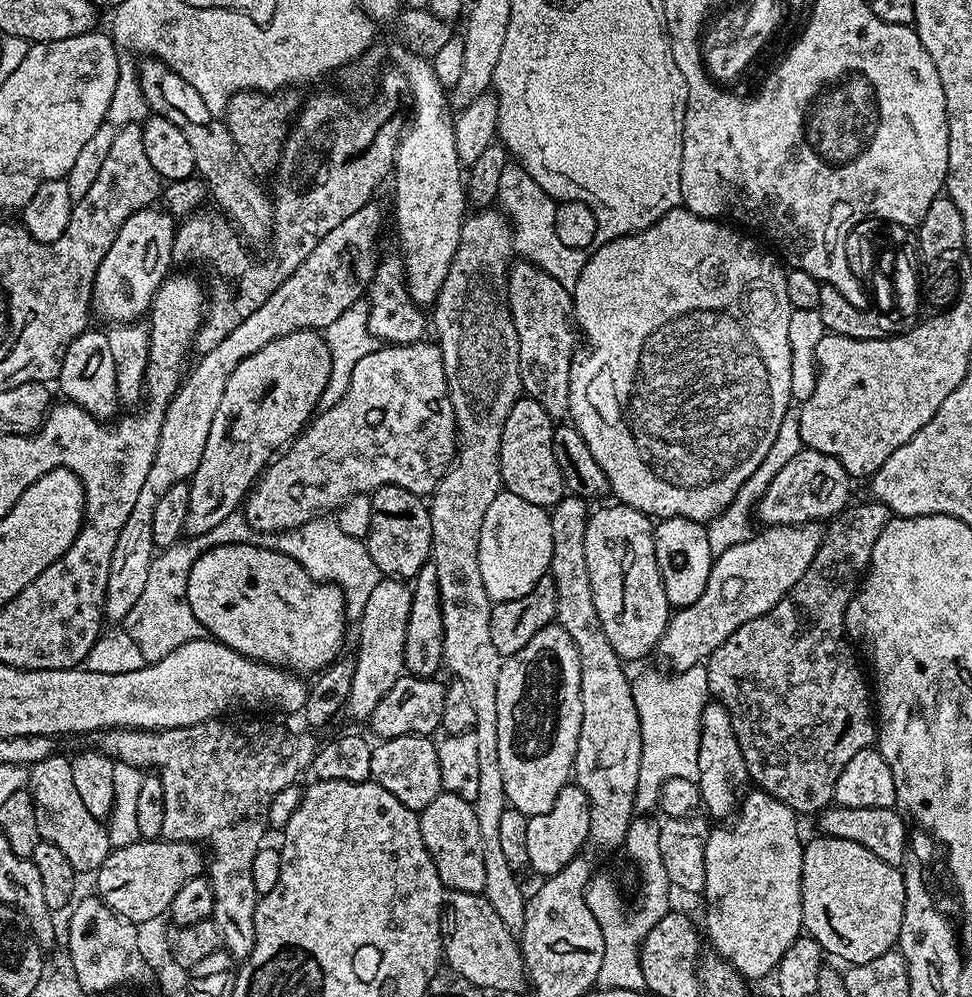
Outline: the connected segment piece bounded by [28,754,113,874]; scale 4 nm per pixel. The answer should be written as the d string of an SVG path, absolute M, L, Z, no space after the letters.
M53 754L42 762L31 765L28 773L28 788L32 793L32 800L36 804L38 818L38 834L41 840L50 842L66 854L70 866L74 866L77 874L95 874L106 862L113 846L108 837L105 821L94 818L74 786L71 759L66 755Z

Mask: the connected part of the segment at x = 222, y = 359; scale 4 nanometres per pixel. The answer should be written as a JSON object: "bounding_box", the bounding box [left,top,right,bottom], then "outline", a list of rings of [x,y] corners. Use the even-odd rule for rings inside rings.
{"bounding_box":[104,202,384,621],"outline":[[[376,202],[364,204],[362,210],[350,214],[346,222],[334,226],[334,230],[330,230],[330,234],[326,234],[314,250],[310,250],[306,262],[302,262],[302,266],[298,266],[298,270],[294,270],[294,274],[290,274],[290,278],[286,278],[286,282],[282,282],[282,286],[278,286],[278,290],[274,290],[274,294],[270,294],[270,298],[266,298],[266,302],[262,302],[262,306],[246,318],[246,322],[238,322],[226,338],[207,349],[193,368],[191,365],[190,371],[180,382],[180,388],[173,394],[170,406],[166,406],[154,462],[150,462],[146,483],[134,502],[134,510],[130,510],[130,518],[126,518],[118,534],[114,558],[110,558],[110,578],[106,578],[104,599],[104,614],[109,621],[127,621],[128,612],[134,610],[134,602],[142,598],[152,557],[157,551],[153,533],[154,509],[170,486],[191,481],[198,470],[198,462],[202,462],[202,453],[206,450],[206,438],[210,438],[214,414],[218,414],[226,382],[230,382],[230,374],[234,374],[238,362],[242,362],[242,358],[250,358],[250,354],[258,354],[262,346],[291,332],[325,330],[346,310],[361,303],[376,273],[376,239],[383,224],[384,216]]]}

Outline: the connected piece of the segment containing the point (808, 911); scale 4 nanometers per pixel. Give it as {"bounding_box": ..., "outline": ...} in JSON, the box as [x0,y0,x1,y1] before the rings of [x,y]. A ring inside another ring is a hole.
{"bounding_box":[802,834,906,966],"outline":[[[816,834],[812,841],[805,843],[802,858],[803,931],[813,936],[829,957],[837,956],[848,966],[870,962],[878,954],[893,951],[900,939],[902,914],[906,910],[905,873],[900,871],[897,865],[882,862],[866,846],[858,846],[858,842]]]}

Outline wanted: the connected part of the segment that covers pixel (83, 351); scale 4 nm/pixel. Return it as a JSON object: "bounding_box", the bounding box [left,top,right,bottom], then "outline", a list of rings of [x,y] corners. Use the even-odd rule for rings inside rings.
{"bounding_box":[58,330,121,422],"outline":[[[85,330],[80,336],[73,338],[70,346],[64,351],[64,359],[60,361],[58,385],[60,384],[61,390],[64,391],[65,401],[77,404],[95,420],[108,422],[108,419],[111,421],[117,415],[116,408],[121,407],[116,393],[114,354],[110,354],[107,331],[92,331]]]}

